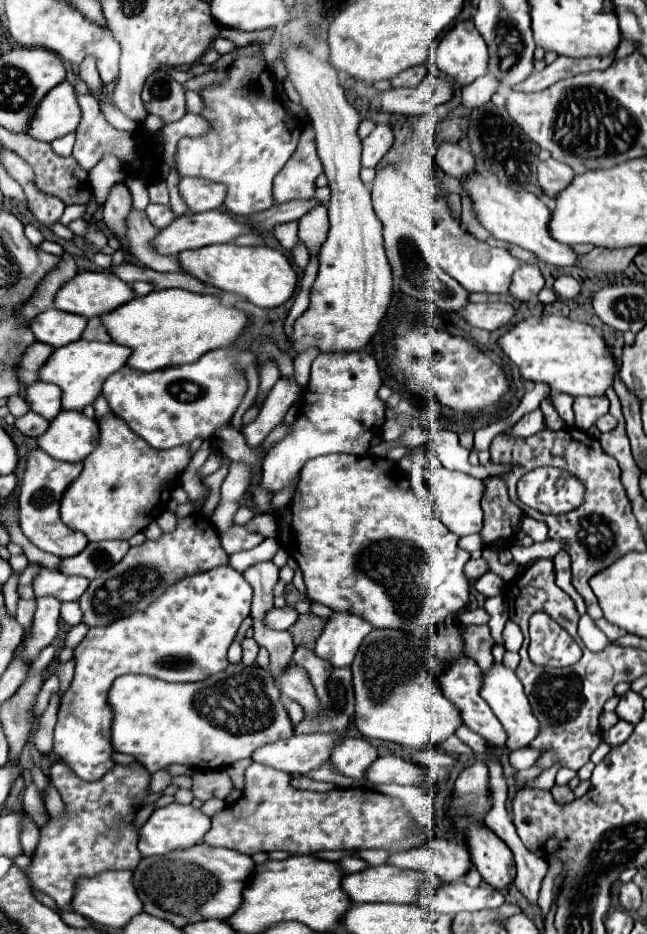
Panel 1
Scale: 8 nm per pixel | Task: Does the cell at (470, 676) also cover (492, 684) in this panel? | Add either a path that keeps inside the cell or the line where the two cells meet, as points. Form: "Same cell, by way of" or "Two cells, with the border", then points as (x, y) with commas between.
Two cells, with the border (482, 671), (481, 696), (493, 709), (495, 716), (497, 716), (505, 732), (507, 732), (508, 748)

